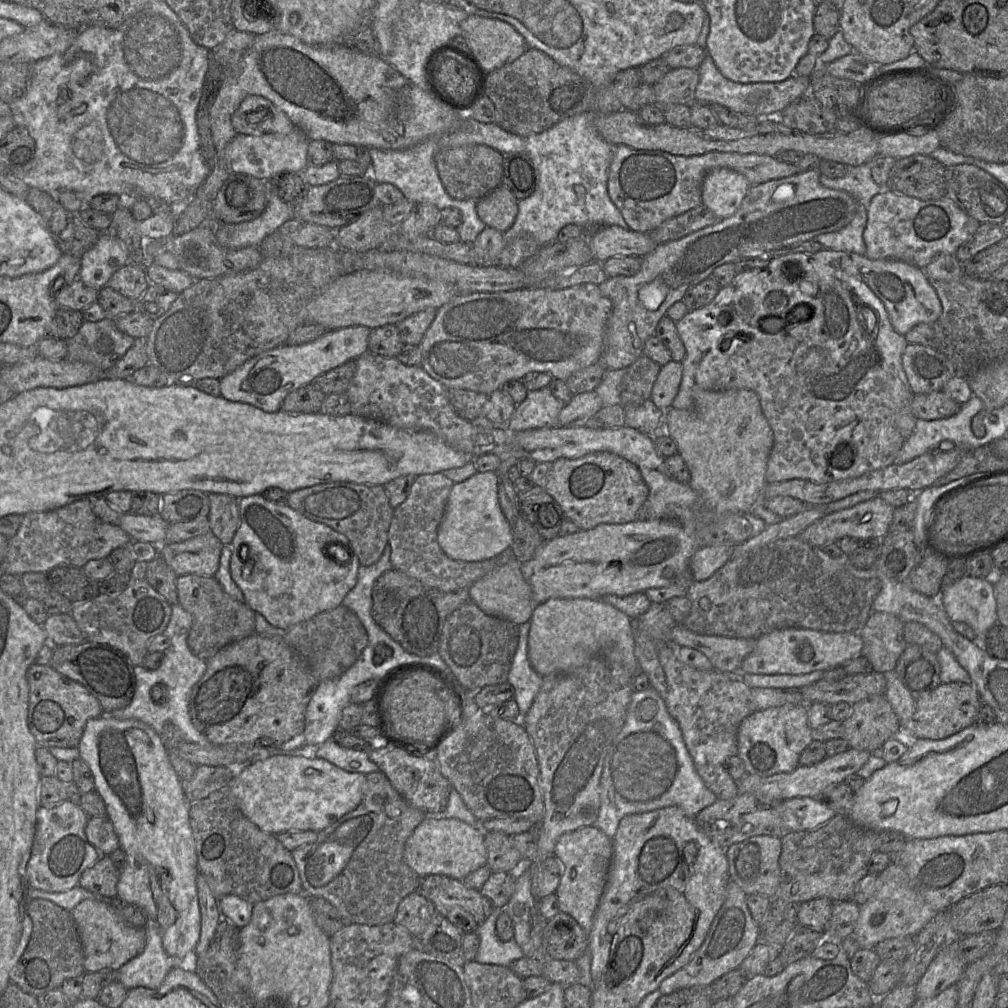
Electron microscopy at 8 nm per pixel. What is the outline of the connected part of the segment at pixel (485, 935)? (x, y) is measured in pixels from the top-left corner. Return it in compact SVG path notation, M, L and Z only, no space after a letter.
M494 908L489 917L476 928L480 938L478 953L473 961L480 964L495 964L509 966L513 961L524 956L523 951L512 938L502 941L498 938L495 930L498 916L505 908Z

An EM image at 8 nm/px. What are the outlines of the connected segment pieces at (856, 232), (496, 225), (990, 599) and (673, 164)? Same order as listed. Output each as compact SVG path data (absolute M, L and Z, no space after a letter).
M860 206L851 222L840 230L824 233L813 238L824 248L834 251L853 252L860 256L866 253L863 232L867 223L866 207Z
M500 184L477 201L477 214L486 226L504 233L516 219L518 201L506 186Z
M965 575L950 586L943 588L938 600L952 622L964 622L975 631L980 644L981 639L985 638L989 629L998 623L997 603L992 579Z
M618 145L611 162L608 176L608 193L620 210L628 227L637 232L648 233L669 218L681 215L702 204L702 185L706 175L715 168L729 168L744 175L751 185L786 178L799 173L795 164L762 154L740 154L736 152L708 152L700 155L674 155L661 150L634 149Z

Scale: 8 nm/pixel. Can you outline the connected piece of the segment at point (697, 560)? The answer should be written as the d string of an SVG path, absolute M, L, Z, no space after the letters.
M716 545L701 547L690 560L690 570L694 581L710 578L731 558L736 545Z

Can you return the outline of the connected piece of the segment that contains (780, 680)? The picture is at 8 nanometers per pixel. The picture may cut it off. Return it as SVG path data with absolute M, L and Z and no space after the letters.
M814 671L801 675L764 675L764 674L743 674L744 682L750 688L778 688L789 689L813 684L823 679L824 671Z

